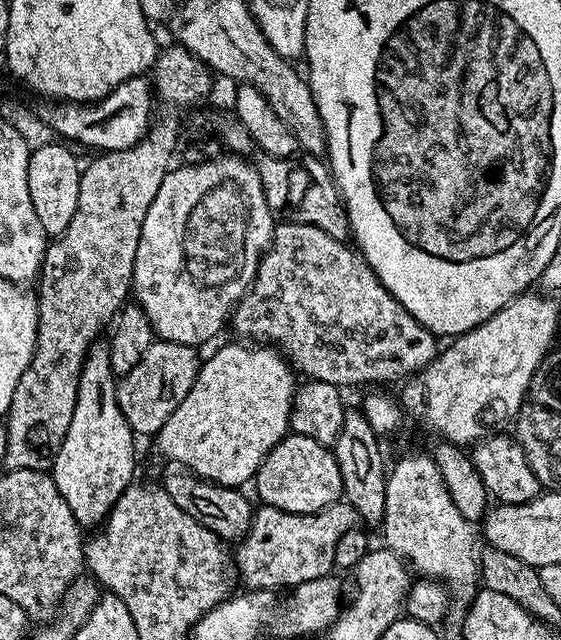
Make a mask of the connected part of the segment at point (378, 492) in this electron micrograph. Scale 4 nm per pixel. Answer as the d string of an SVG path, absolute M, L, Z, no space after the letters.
M361 410L346 411L343 418L343 430L339 430L336 442L331 446L333 457L339 462L339 470L343 474L343 500L351 504L357 512L360 521L370 529L380 529L385 522L385 507L387 506L387 463L381 453L378 434L371 428Z

